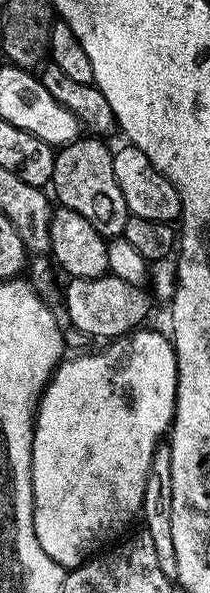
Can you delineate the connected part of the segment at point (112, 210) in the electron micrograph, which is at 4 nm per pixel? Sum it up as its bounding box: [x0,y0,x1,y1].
[51,135,131,239]

